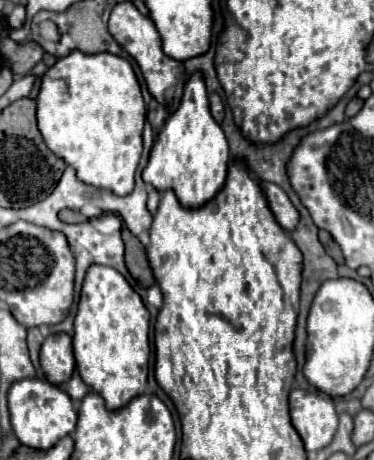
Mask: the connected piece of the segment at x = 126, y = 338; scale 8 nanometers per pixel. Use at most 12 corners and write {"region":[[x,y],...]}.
{"region":[[111,266],[74,320],[83,382],[119,410],[145,392],[149,310]]}

